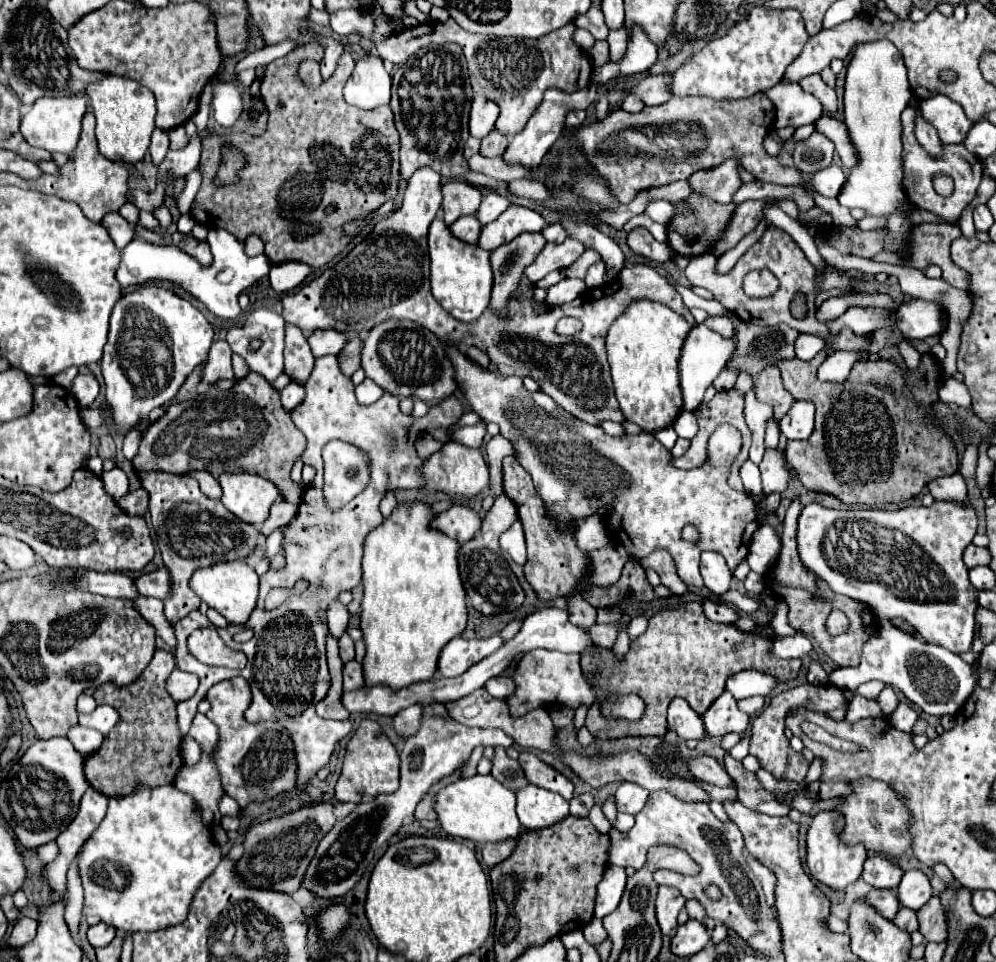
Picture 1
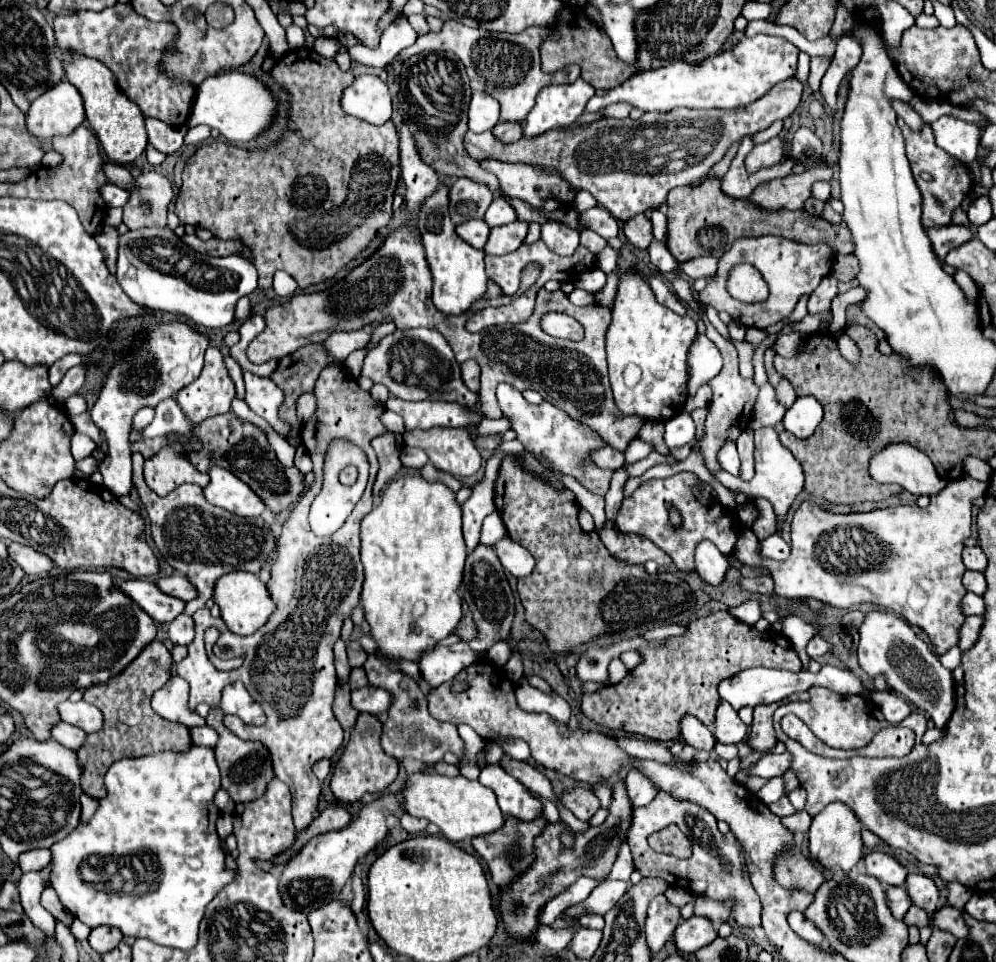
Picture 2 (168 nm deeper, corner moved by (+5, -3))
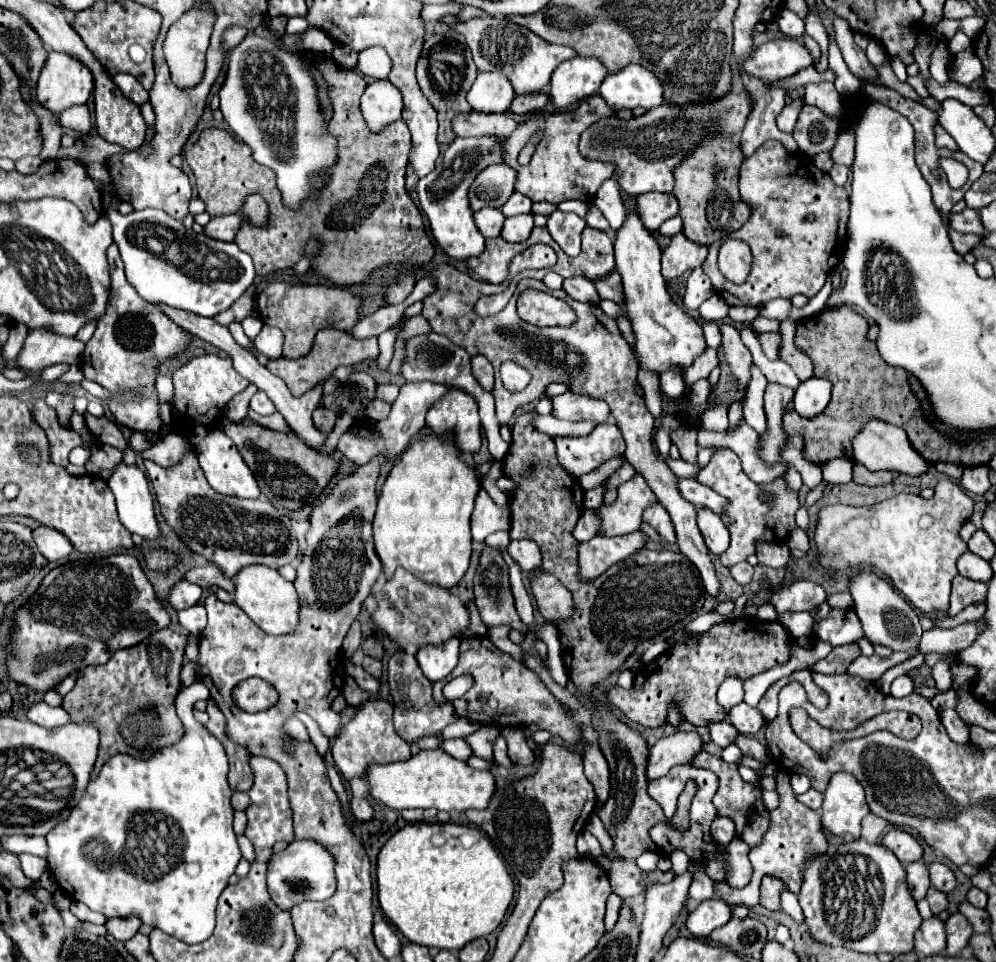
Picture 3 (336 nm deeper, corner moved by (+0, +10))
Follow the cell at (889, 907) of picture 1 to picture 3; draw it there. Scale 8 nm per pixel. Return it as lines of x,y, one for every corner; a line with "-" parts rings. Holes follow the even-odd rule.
914,862
906,864
906,882
912,890
912,898
918,902
926,896
926,890
930,888
930,880
926,874
926,864
924,862

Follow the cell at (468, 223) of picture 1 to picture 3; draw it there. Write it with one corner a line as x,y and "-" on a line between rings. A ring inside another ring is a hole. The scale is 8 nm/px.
482,208
482,210
474,212
474,222
484,238
496,238
496,236
500,236
504,216
496,208

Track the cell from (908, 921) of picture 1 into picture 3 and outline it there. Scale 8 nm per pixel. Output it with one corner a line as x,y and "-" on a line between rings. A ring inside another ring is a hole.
930,888
928,890
928,894
926,894
926,900
928,900
928,904
930,904
930,910
934,912
934,914
940,914
946,906
948,906
948,900
946,900
946,894
944,892
938,892
938,890
934,890
934,888

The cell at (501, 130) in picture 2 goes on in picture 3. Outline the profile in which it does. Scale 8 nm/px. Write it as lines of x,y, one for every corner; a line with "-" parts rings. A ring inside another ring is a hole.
538,92
538,96
516,96
512,100
512,114
518,114
518,116
526,116
526,114
534,114
534,112
540,112
540,108
546,106
546,94
544,92

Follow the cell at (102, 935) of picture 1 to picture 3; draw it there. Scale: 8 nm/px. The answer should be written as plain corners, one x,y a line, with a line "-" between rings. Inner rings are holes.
128,916
128,918
108,918
106,922
106,930
110,936
114,936
116,940
130,940
138,928
140,928
140,920
136,916

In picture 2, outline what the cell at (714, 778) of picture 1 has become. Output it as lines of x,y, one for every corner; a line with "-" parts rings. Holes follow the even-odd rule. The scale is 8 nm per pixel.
615,735
615,741
631,759
653,759
661,763
673,763
669,749
655,745
651,741
643,741
637,737
625,737
625,735

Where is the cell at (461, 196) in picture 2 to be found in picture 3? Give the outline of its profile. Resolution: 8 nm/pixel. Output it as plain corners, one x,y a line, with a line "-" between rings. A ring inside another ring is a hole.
506,164
486,166
468,190
470,208
476,212
484,206
500,208
514,190
514,170

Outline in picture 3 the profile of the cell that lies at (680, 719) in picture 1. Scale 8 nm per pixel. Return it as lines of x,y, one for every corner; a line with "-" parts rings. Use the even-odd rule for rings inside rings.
710,720
708,724
706,724
706,730
708,730
708,734
710,734
710,740
714,742
714,744
718,744
718,746
722,746
722,748
726,748
728,744
732,744
734,742
734,738
736,738
736,728
730,724
730,722
714,722
714,720

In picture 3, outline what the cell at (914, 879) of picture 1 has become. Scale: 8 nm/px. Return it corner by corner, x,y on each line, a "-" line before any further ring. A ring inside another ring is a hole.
942,862
928,864
928,872
930,872
930,884
932,884
936,890
940,890
940,892
944,892
944,894
948,894
950,890
954,890
956,878
954,878
952,870
950,870
946,864
942,864

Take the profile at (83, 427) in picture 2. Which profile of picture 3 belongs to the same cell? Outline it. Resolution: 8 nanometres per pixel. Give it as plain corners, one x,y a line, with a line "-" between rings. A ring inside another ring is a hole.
88,412
84,414
86,418
86,424
90,428
90,434
94,436
96,442
102,442
102,444
110,444
110,446
116,446
118,450
124,450
128,444
126,444
126,438
122,436
120,428
108,418
108,416
102,416
102,418
96,418
96,416
88,416

